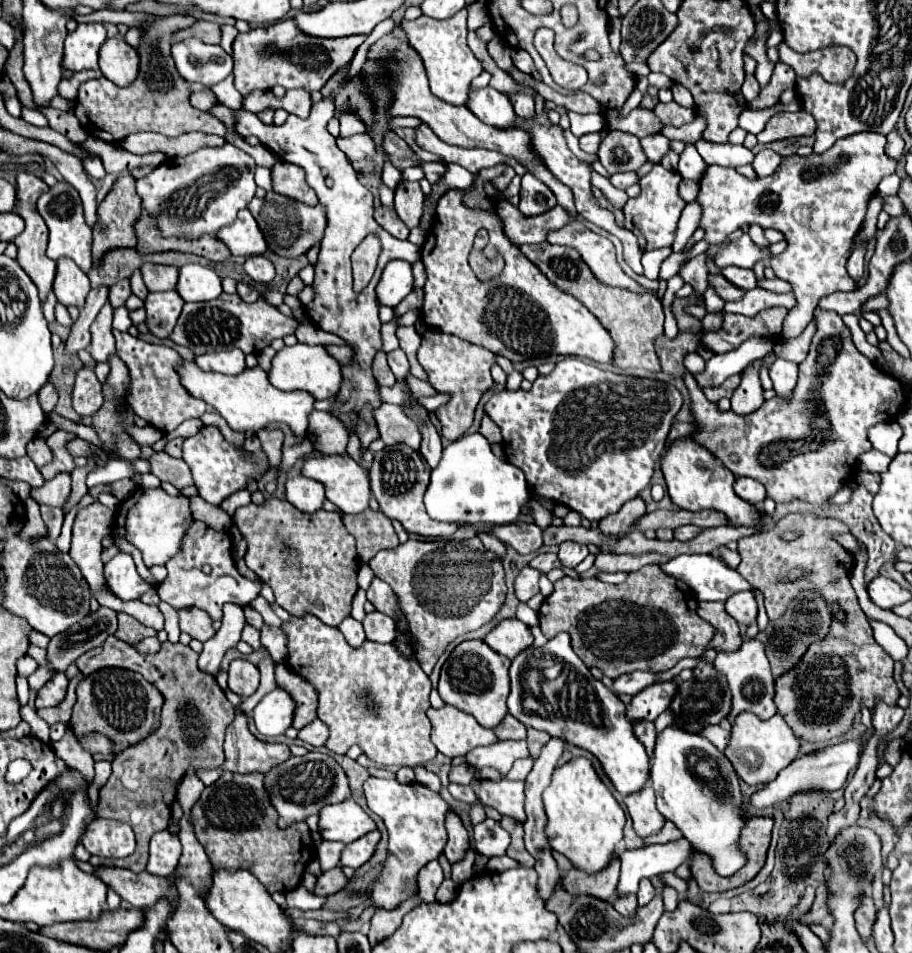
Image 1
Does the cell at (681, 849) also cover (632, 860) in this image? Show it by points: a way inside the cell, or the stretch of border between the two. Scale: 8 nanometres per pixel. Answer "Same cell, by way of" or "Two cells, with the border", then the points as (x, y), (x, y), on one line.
Same cell, by way of (664, 857)

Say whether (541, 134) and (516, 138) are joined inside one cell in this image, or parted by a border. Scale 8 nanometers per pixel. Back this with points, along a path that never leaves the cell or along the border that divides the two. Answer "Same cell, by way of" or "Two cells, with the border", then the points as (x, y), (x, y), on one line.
Two cells, with the border (516, 126), (530, 132), (534, 151), (537, 151), (538, 157), (554, 174), (554, 177), (570, 187), (574, 194), (576, 206)

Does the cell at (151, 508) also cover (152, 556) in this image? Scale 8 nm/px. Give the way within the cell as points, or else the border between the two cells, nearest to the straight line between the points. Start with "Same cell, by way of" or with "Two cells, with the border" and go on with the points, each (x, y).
Same cell, by way of (149, 532)

